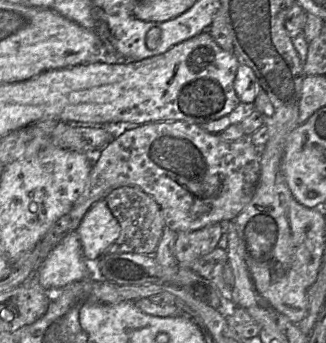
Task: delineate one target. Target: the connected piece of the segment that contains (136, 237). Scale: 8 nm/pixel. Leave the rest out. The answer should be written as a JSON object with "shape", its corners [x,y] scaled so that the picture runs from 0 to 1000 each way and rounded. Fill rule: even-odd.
{"shape":[[[374,542],[337,557],[319,583],[368,659],[365,691],[340,711],[322,738],[420,738],[469,743],[503,671],[503,641],[494,609],[479,586],[429,548]]]}

